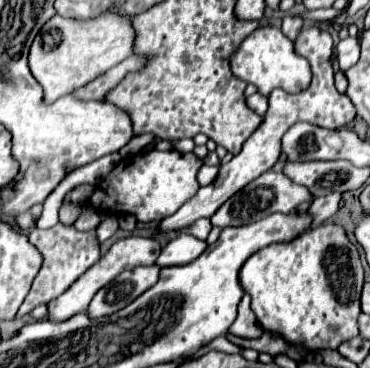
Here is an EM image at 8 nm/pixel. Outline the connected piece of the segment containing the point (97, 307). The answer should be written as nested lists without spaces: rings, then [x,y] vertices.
[[[139,266],[127,272],[121,272],[107,286],[103,286],[91,300],[87,308],[89,318],[103,318],[119,312],[131,304],[139,294],[151,288],[159,280],[159,266]]]

